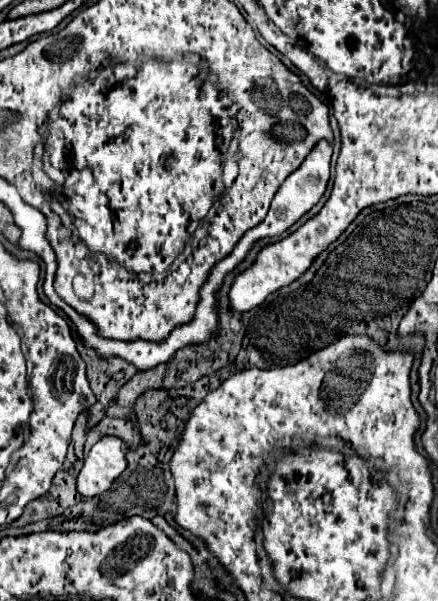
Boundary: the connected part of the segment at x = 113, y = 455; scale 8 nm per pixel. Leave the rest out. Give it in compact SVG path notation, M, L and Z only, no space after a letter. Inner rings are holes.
M103 436L85 456L85 464L77 476L77 492L83 498L101 496L125 468L123 442L115 436Z

